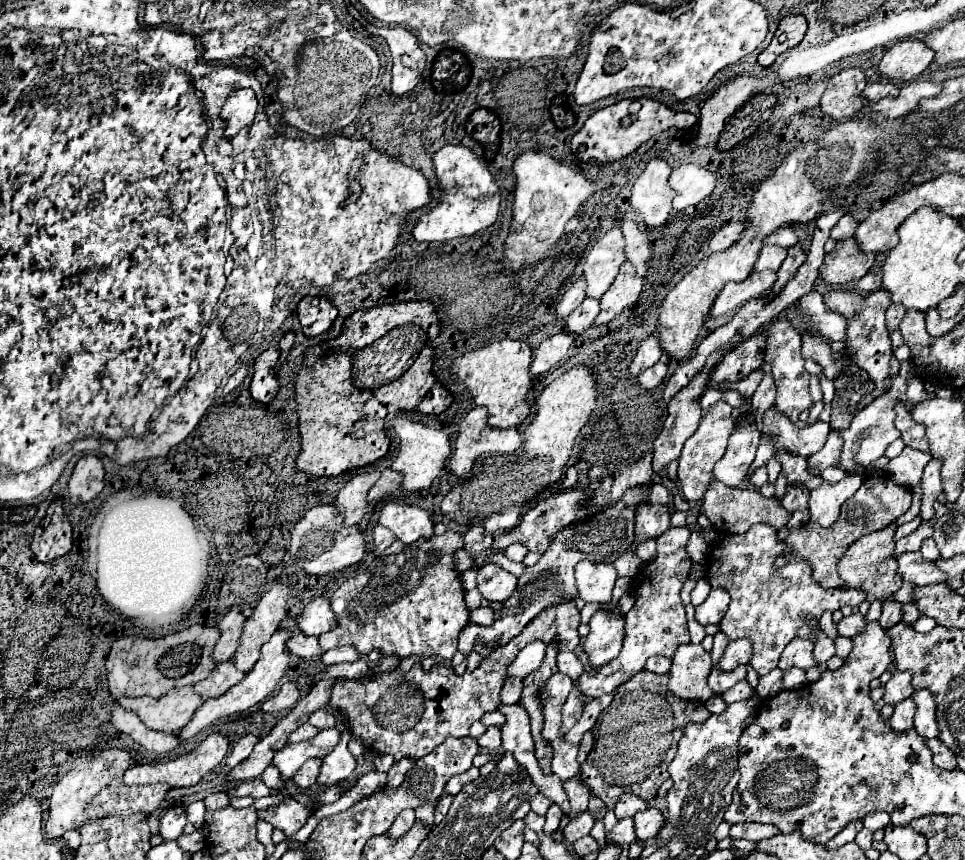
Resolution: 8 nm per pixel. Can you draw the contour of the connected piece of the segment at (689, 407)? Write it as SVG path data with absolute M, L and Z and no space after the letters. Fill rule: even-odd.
M714 353L712 357L708 357L708 367L704 367L694 381L690 381L690 385L686 385L670 403L668 403L668 419L664 423L664 429L662 433L658 435L658 439L654 441L654 459L652 459L652 471L654 473L660 473L670 461L674 461L676 457L680 457L680 451L682 451L682 445L684 441L696 431L698 423L700 423L700 399L702 399L702 393L706 391L704 385L708 381L708 373L714 369L714 365L720 361L720 357L724 357L724 353Z

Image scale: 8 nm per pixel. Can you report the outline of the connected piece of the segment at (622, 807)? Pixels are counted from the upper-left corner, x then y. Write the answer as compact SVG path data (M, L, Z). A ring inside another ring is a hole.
M624 793L624 795L618 799L618 803L614 805L614 813L616 813L616 817L632 817L634 813L644 811L646 807L648 807L648 805L646 805L644 799L634 797L632 793Z

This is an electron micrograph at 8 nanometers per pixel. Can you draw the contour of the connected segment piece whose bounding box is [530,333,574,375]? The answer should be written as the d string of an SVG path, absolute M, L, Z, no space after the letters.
M558 333L558 335L552 335L550 339L542 341L540 347L532 355L530 373L540 375L540 373L554 369L566 357L572 341L574 341L572 333Z

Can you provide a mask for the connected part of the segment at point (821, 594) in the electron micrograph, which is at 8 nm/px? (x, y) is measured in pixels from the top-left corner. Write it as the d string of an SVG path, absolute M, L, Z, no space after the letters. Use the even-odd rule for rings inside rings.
M754 525L744 535L726 535L720 545L712 549L708 581L712 587L722 587L730 593L728 621L720 621L720 629L728 639L750 639L752 641L752 659L750 665L758 673L766 673L778 665L780 653L794 637L812 639L812 631L806 623L806 617L820 619L822 611L836 611L844 605L856 607L866 597L860 589L824 589L810 577L810 567L796 559L784 569L774 567L774 559L782 553L788 553L786 545L776 539L776 531L770 525ZM792 609L792 617L784 611Z

